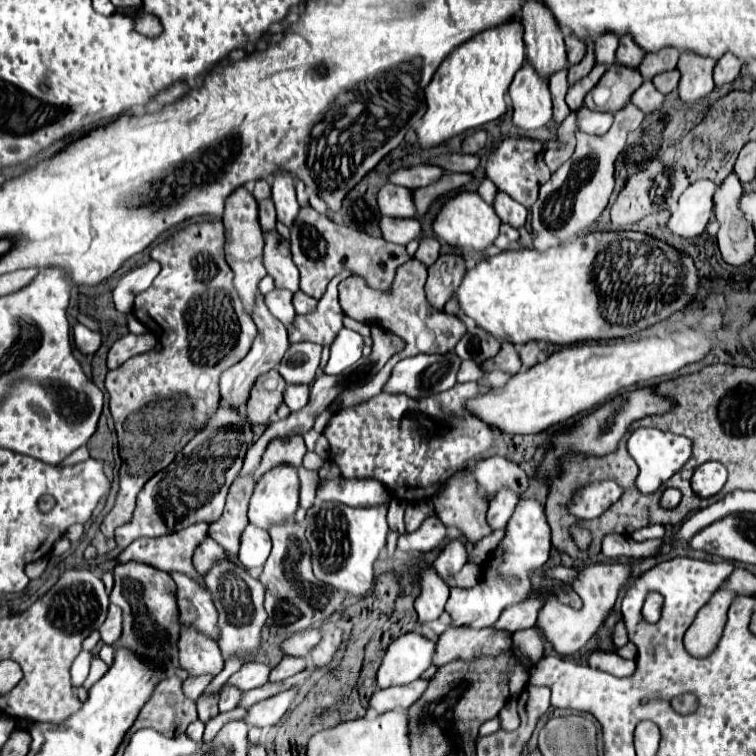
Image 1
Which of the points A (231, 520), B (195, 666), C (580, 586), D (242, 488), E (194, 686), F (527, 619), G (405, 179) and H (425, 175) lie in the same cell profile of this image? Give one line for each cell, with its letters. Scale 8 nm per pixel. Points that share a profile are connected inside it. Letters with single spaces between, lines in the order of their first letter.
A D
B
C
E
F
G H

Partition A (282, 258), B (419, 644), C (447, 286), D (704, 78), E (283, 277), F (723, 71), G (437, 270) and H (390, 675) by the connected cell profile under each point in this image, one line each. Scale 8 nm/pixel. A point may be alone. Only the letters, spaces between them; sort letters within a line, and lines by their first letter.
A E
B H
C G
D
F

